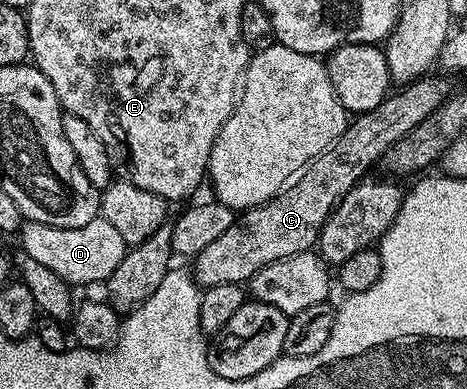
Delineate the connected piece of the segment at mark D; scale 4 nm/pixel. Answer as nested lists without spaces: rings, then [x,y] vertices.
[[[96,218],[93,222],[85,222],[85,226],[80,228],[54,228],[33,220],[24,223],[17,239],[23,243],[20,244],[21,250],[25,254],[29,254],[29,258],[41,262],[41,266],[49,266],[49,270],[53,270],[63,281],[72,286],[91,284],[94,280],[99,280],[99,282],[108,280],[113,274],[113,270],[117,270],[117,266],[121,266],[121,258],[125,258],[129,247],[125,238],[121,238],[121,234],[117,234],[113,225],[102,218]]]

